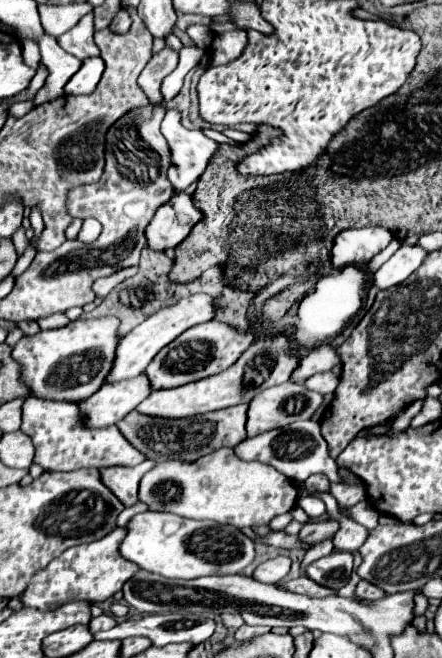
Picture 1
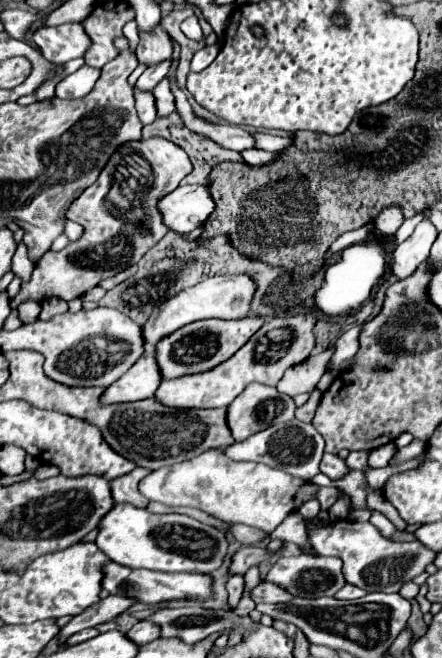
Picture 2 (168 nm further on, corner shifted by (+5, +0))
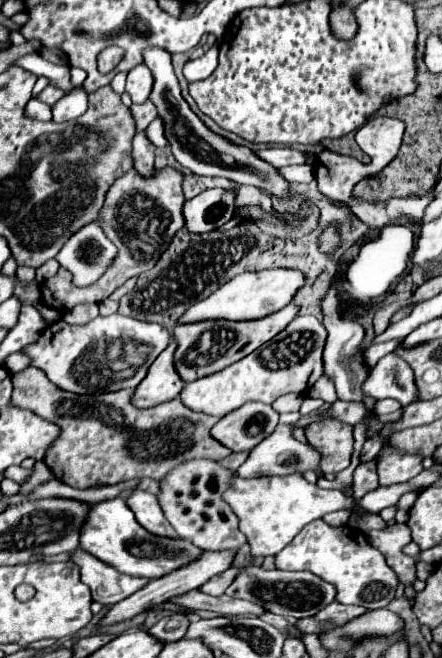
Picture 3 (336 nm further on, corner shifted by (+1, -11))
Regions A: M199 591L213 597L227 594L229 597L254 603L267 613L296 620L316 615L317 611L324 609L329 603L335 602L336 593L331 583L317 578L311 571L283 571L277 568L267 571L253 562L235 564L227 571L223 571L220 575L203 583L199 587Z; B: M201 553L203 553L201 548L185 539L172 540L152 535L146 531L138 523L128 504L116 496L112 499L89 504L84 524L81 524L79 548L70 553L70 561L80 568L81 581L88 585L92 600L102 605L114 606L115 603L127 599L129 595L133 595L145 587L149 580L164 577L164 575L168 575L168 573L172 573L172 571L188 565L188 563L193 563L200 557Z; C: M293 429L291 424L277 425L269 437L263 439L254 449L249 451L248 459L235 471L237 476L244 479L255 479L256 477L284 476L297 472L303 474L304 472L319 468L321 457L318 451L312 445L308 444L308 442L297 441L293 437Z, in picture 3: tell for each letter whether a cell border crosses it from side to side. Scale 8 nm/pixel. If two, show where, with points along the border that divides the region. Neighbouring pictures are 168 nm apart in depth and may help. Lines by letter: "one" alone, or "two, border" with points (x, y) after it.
A: two, border (239, 565), (231, 583), (225, 589), (225, 593)
B: two, border (78, 548), (82, 548), (111, 564), (121, 572), (135, 576), (144, 576), (149, 579)
C: one

